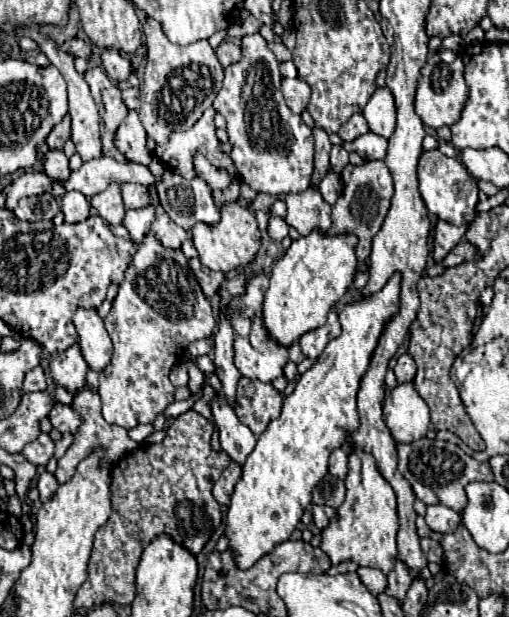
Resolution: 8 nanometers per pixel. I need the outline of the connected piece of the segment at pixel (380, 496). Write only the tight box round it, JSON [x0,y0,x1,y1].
[320,451,398,575]

